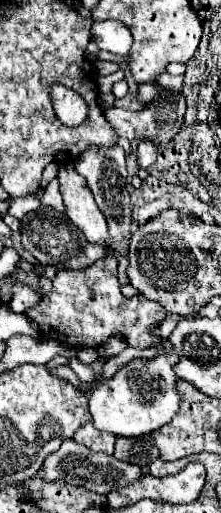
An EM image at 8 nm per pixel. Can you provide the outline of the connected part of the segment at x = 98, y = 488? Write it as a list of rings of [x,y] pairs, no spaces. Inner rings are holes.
[[[66,438],[56,452],[48,454],[42,466],[42,478],[46,482],[62,480],[64,484],[84,486],[86,490],[96,494],[108,494],[112,492],[112,488],[120,488],[122,484],[132,484],[140,476],[142,476],[142,470],[136,468],[134,464],[124,464],[106,452],[94,452],[88,446],[74,442],[72,438]]]

